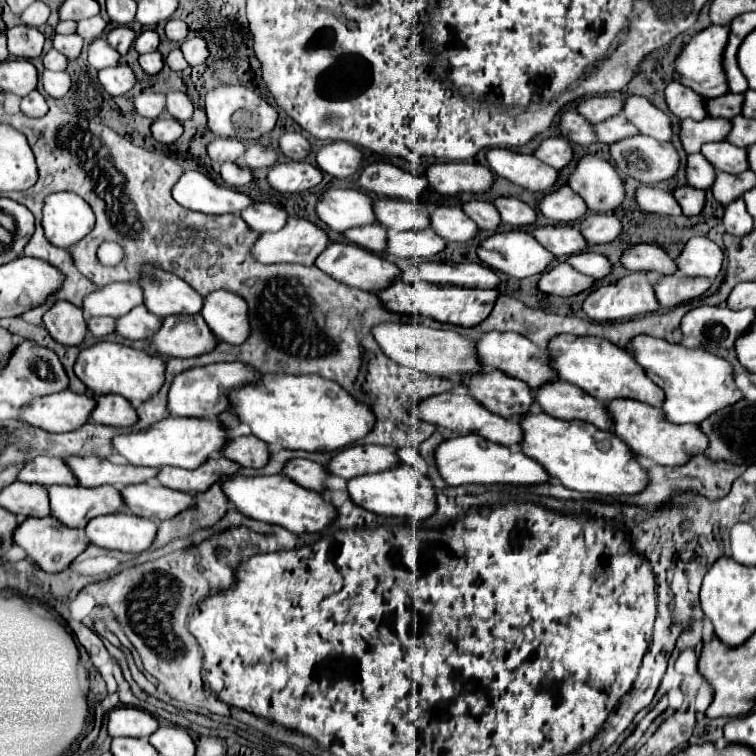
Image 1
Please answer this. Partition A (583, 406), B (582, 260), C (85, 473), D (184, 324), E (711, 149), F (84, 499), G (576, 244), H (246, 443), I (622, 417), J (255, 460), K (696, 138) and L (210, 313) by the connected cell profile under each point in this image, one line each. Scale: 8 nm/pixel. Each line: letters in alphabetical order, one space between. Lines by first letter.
A
B
C
D
E
F
G
H J
I
K
L

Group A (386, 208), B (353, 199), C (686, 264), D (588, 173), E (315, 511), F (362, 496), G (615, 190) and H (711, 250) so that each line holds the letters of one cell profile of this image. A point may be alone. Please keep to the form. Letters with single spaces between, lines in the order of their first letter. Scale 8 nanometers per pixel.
A
B
C H
D G
E
F

